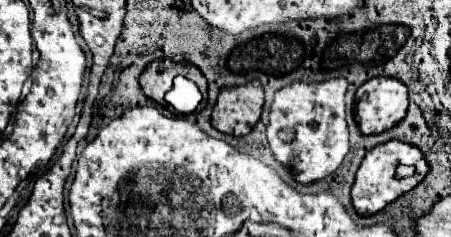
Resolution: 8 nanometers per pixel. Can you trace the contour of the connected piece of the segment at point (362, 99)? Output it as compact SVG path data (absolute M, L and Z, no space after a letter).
M391 77L369 79L355 93L355 117L363 135L377 135L407 115L407 87Z

